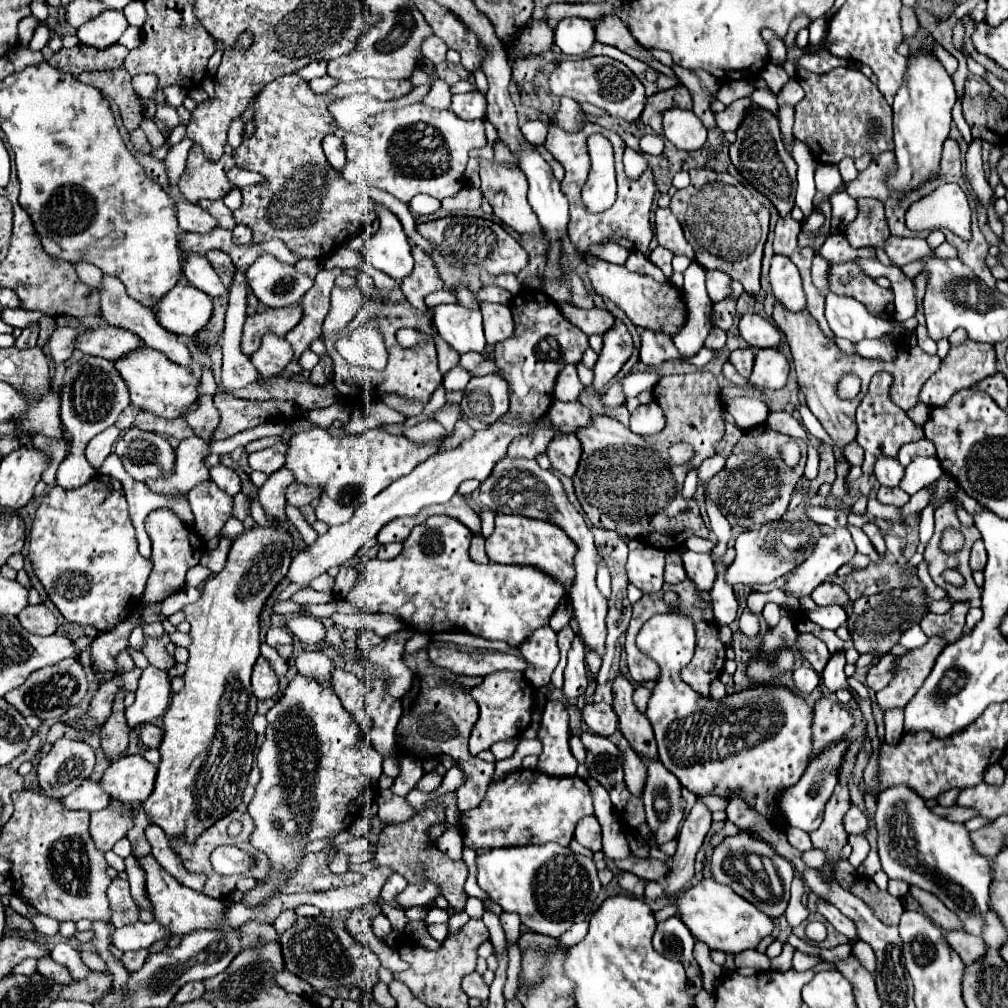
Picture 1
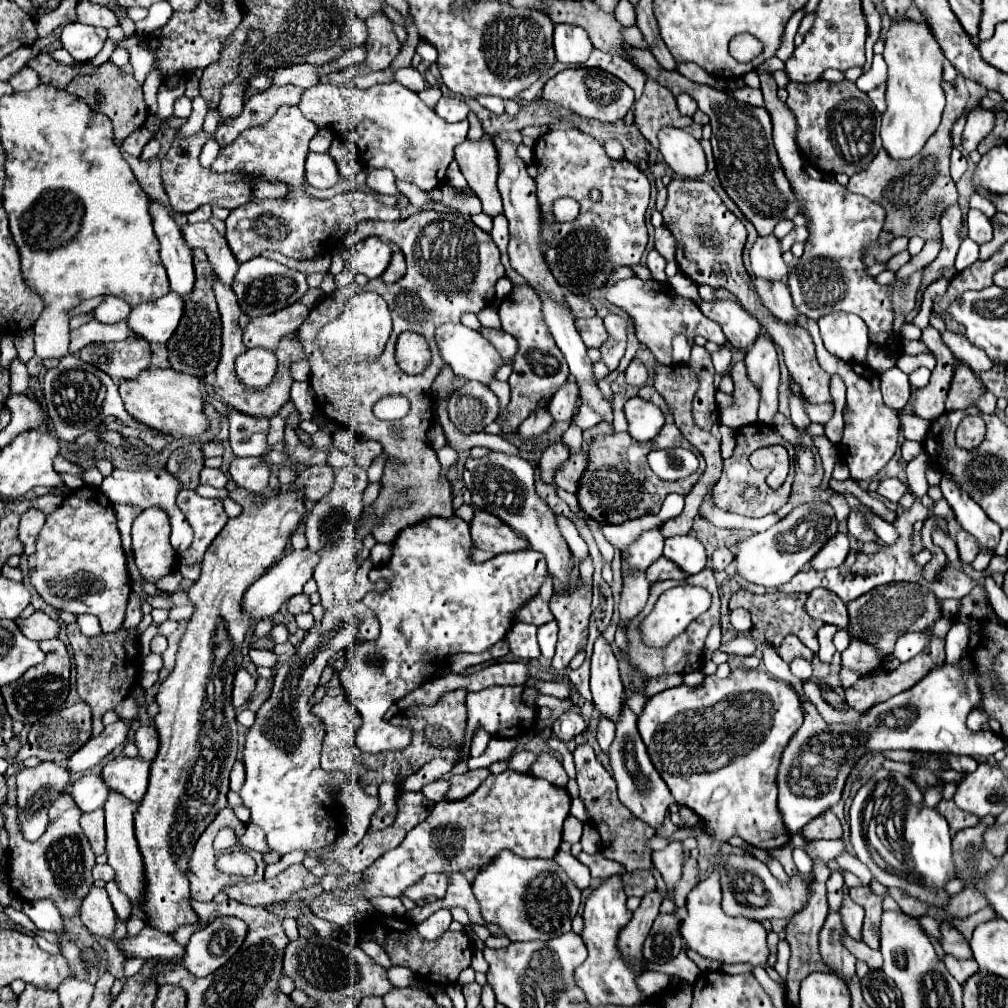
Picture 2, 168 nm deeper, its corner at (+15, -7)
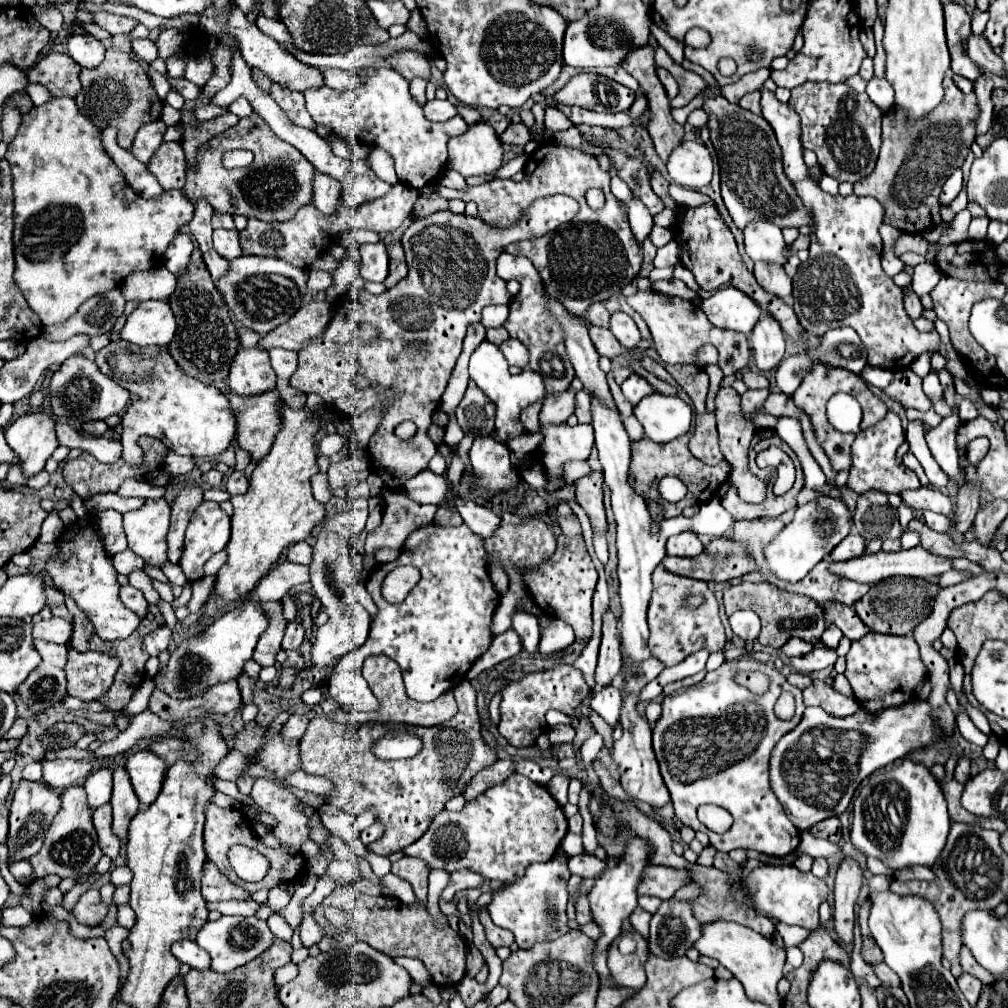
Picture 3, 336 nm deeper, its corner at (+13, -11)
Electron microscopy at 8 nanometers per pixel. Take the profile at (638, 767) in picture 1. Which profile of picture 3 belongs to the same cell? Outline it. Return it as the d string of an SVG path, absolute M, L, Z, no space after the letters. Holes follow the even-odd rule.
M614 686L608 688L600 688L594 692L594 696L590 698L590 708L594 712L598 712L610 726L612 730L618 724L618 716L620 716L620 692Z

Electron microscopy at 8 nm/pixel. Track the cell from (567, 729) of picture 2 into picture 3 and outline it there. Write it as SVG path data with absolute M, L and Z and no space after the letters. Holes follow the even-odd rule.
M558 724L548 730L548 738L552 744L566 744L574 740L574 728L570 724Z

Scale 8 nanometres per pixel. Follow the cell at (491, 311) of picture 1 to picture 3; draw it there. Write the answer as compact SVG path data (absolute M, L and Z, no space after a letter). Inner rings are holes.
M508 338L506 342L500 344L500 350L506 356L510 366L518 366L518 368L526 368L528 366L528 350L520 340Z

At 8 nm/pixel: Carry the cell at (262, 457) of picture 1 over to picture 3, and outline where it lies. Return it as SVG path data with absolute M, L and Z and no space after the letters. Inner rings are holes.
M234 470L230 476L228 476L228 492L234 496L234 494L246 494L246 490L248 490L248 478L246 478L246 474L244 472L238 472L238 470Z

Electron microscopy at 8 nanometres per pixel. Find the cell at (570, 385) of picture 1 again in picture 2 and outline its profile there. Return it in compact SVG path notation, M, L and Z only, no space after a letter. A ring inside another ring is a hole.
M566 382L564 388L560 388L560 392L556 392L556 396L552 396L548 410L552 410L552 416L556 422L568 422L578 410L578 388L576 388L576 384Z

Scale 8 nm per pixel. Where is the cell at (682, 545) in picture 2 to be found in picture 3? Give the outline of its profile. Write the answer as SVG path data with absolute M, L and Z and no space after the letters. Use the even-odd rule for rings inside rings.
M682 532L676 536L670 536L666 542L666 554L668 556L680 556L680 558L694 558L704 552L704 544L698 540L692 532Z

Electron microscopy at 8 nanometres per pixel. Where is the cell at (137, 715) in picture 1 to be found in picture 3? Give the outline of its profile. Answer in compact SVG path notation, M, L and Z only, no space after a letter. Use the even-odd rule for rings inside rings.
M94 758L86 760L50 760L44 762L42 780L52 788L68 788L84 780L94 768Z

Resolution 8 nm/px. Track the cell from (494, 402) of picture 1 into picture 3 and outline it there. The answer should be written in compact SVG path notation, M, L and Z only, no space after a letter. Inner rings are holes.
M468 382L468 390L456 408L458 424L464 430L464 434L470 434L472 438L490 436L494 432L494 414L494 404L490 404L490 400L474 382Z

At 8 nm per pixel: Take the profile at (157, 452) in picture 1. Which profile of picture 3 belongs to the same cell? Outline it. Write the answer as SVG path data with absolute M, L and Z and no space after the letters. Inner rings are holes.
M96 420L96 422L82 424L82 430L84 430L88 436L106 436L110 428L106 426L106 422L102 422L102 420Z

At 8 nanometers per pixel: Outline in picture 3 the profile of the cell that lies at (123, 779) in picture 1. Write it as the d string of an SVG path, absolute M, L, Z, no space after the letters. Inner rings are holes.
M140 750L126 758L124 770L128 772L132 788L142 806L150 806L160 794L160 786L166 772L164 760L160 760L156 754L148 750Z

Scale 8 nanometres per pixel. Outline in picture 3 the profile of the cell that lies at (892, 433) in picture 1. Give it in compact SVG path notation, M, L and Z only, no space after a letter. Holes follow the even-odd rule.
M890 410L878 424L858 432L856 440L852 444L852 468L850 468L848 486L858 494L864 494L868 490L898 494L904 488L918 488L920 486L918 476L912 470L908 470L906 466L900 466L894 458L896 450L900 448L900 444L904 440L906 440L906 436L904 436L902 420L896 412L890 412Z

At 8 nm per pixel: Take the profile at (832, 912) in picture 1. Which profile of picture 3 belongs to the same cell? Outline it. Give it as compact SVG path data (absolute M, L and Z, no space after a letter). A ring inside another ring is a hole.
M878 962L878 964L872 964L876 976L882 980L884 986L900 986L900 978L884 964L884 962Z

